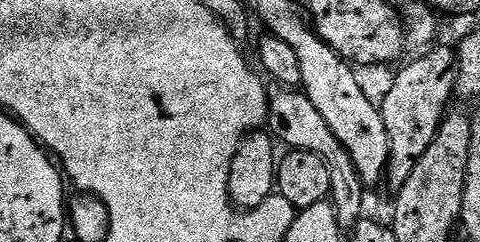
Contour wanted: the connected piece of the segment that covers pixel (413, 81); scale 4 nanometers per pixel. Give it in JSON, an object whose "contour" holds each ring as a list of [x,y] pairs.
{"contour":[[[439,45],[417,55],[410,65],[403,66],[390,83],[385,98],[379,101],[383,127],[387,127],[389,140],[387,185],[393,191],[407,183],[411,171],[415,171],[415,163],[419,163],[427,147],[431,147],[431,139],[435,139],[441,119],[450,108],[449,100],[455,97],[457,55],[452,48]]]}

